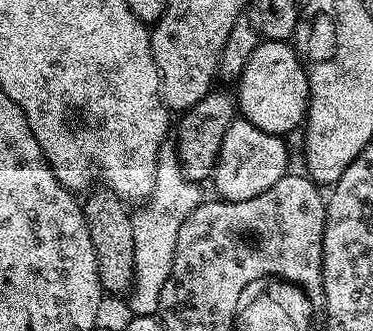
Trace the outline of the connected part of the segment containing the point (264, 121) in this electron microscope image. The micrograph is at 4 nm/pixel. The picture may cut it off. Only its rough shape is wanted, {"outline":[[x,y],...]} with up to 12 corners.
{"outline":[[264,39],[238,80],[238,111],[281,137],[305,122],[295,46]]}

